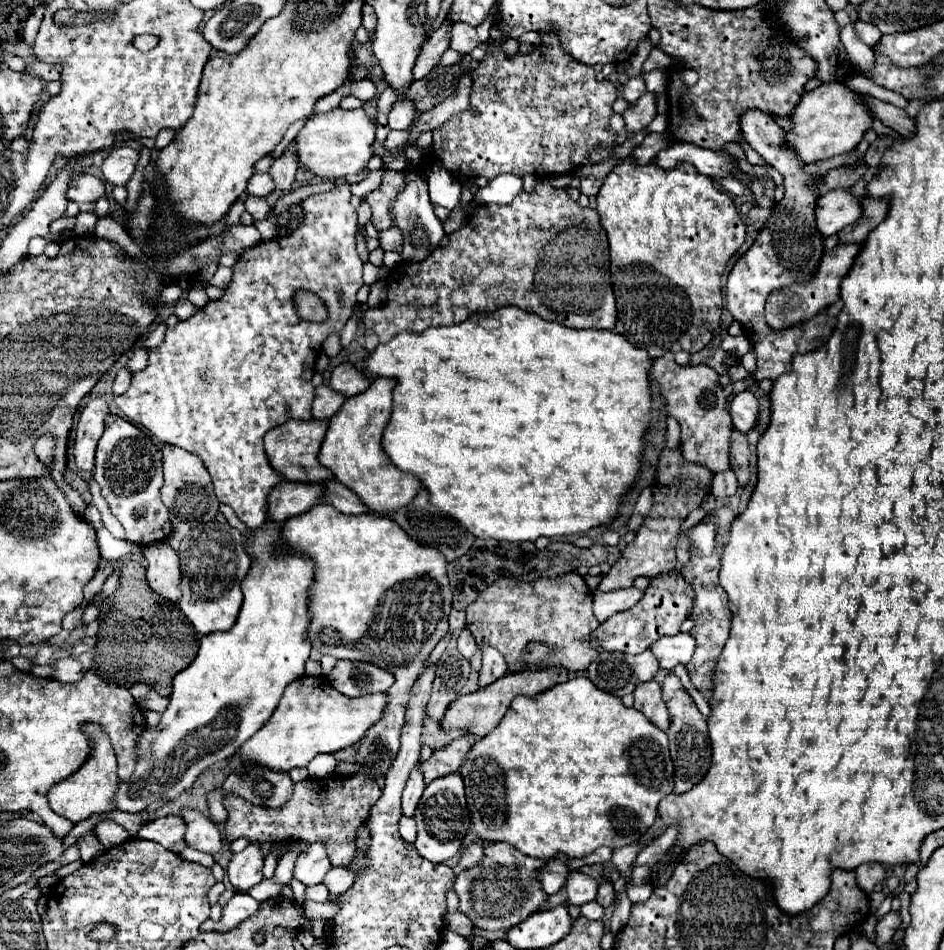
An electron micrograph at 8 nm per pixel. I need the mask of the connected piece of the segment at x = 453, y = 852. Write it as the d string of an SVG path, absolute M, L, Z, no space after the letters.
M451 773L447 777L435 779L425 787L419 807L415 809L415 821L417 821L415 847L419 855L429 859L431 863L445 863L459 855L463 835L469 829L469 811L467 811L465 789L459 773Z

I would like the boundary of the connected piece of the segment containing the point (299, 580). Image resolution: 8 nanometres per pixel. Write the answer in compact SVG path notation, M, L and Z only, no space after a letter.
M267 523L265 529L251 531L245 537L245 551L251 557L257 557L257 563L251 565L247 577L241 583L245 601L241 605L237 623L231 631L217 631L201 639L201 649L195 661L173 677L173 689L169 697L169 707L165 709L167 721L163 725L145 729L141 739L137 739L137 765L131 775L131 781L119 781L119 787L113 795L115 809L127 813L139 813L149 805L165 799L167 803L175 801L183 791L187 791L197 775L211 767L213 763L229 759L243 741L257 733L277 709L283 689L295 679L303 677L305 663L309 659L311 643L307 639L307 589L313 581L313 565L305 557L279 557L275 555L275 537L279 527Z

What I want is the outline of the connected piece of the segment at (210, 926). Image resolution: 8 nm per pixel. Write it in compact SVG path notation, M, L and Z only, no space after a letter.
M235 893L235 897L223 907L223 915L219 921L211 921L207 919L205 923L201 923L201 931L229 931L235 925L239 925L243 919L251 917L257 909L259 909L259 901L255 901L251 895L241 895Z

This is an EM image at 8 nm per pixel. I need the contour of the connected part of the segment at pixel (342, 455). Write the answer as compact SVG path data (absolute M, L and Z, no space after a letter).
M381 377L375 379L365 393L345 399L343 407L329 421L329 429L319 451L319 463L329 469L337 481L349 487L373 513L397 511L411 503L421 489L419 479L397 471L381 447L381 435L391 415L393 383L395 381Z

